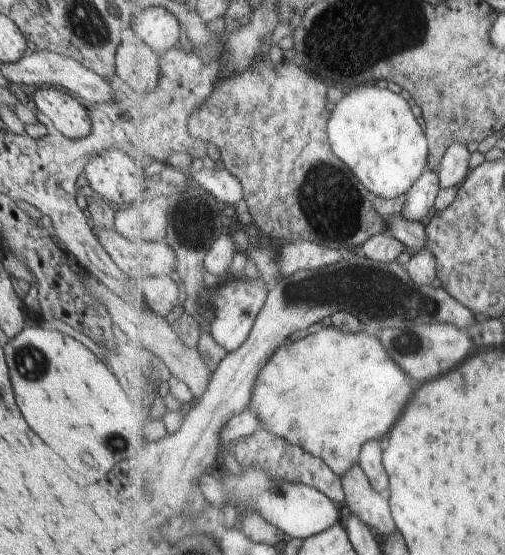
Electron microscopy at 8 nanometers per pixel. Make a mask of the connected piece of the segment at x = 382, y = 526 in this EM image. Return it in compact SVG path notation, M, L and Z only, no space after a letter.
M361 463L343 478L348 495L346 504L354 514L359 514L383 539L387 534L399 530L389 493L379 491L373 486Z

